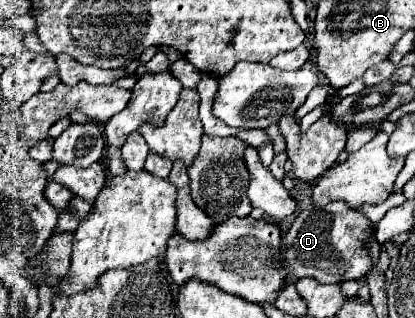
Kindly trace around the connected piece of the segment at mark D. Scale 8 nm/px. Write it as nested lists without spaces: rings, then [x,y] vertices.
[[[330,202],[324,208],[308,206],[298,214],[294,224],[284,234],[284,240],[282,240],[284,266],[296,278],[308,276],[322,284],[338,284],[338,282],[346,282],[346,280],[366,278],[366,274],[370,272],[370,250],[366,250],[366,242],[370,242],[374,230],[376,230],[376,226],[362,212],[348,208],[344,202]]]

